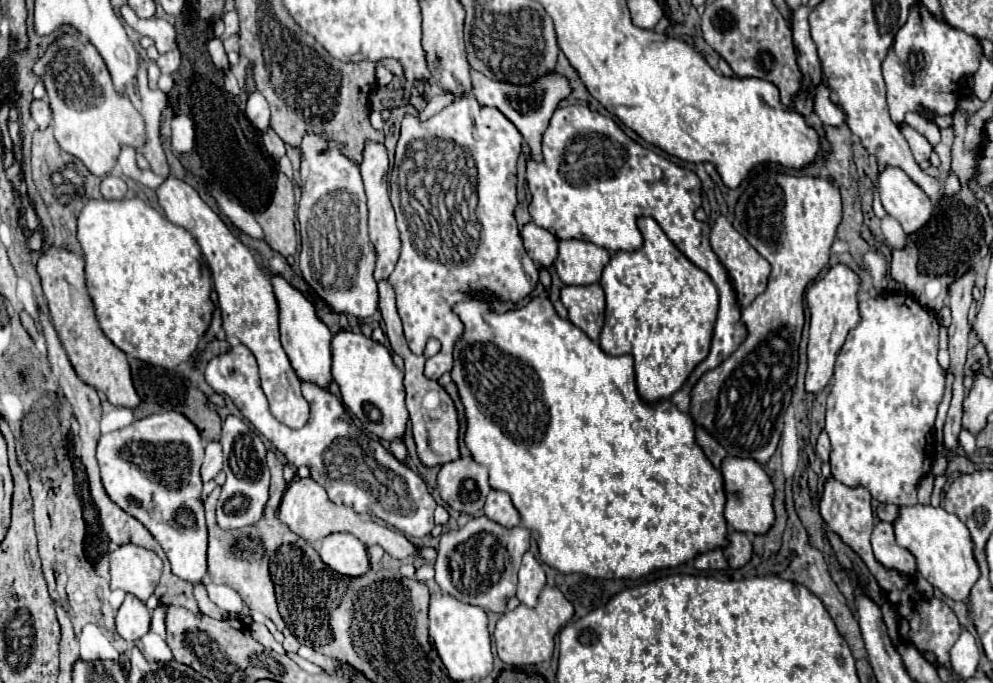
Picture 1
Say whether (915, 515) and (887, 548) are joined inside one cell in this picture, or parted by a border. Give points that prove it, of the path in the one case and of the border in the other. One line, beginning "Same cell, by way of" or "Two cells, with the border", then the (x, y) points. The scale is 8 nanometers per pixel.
Two cells, with the border (893, 523), (896, 542), (898, 546), (902, 546), (902, 548), (912, 552), (916, 559), (917, 573)

